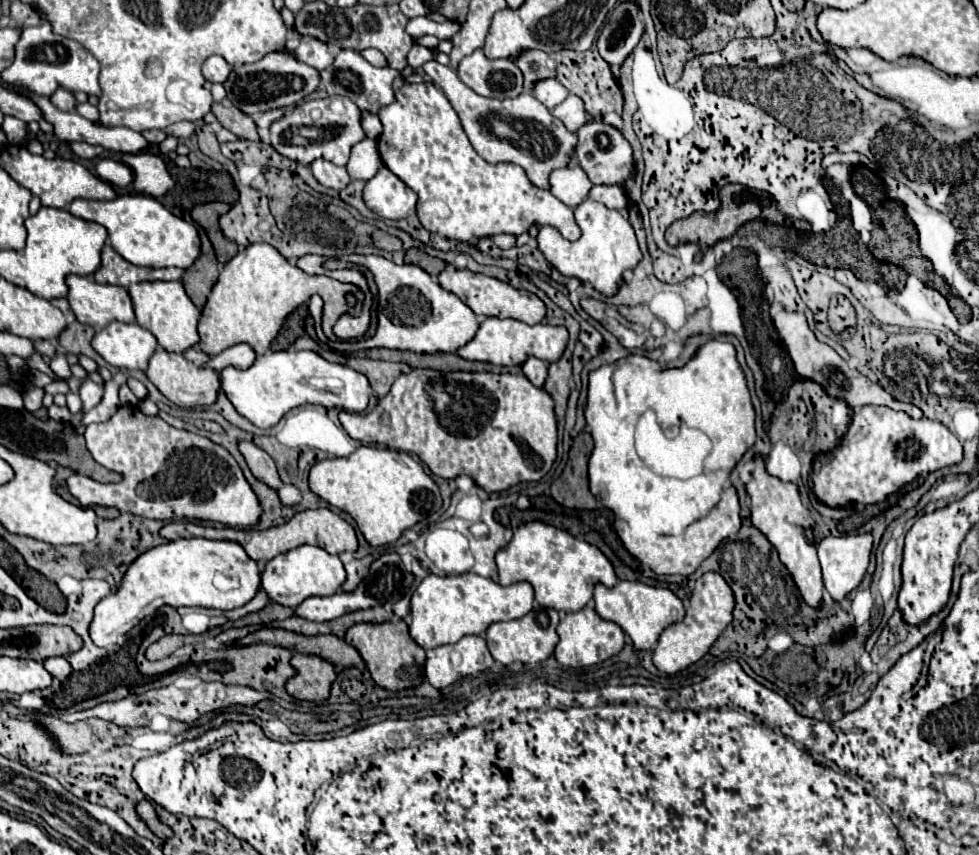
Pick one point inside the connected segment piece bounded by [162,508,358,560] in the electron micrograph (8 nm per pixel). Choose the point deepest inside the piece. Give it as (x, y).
(321, 527)

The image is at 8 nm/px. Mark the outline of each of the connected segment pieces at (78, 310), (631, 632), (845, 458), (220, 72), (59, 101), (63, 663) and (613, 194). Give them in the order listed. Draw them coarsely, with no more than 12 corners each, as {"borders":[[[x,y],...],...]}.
{"borders":[[[68,276],[78,322],[134,322],[126,288]],[[620,580],[594,588],[596,612],[652,650],[684,618],[668,588]],[[888,406],[852,414],[814,458],[830,508],[876,504],[960,460],[942,422]],[[208,56],[202,74],[208,82],[226,82],[232,66]],[[56,90],[52,104],[64,112],[74,112],[78,104],[68,90]],[[48,658],[44,668],[58,680],[66,680],[72,666],[66,658]],[[592,186],[588,196],[608,208],[626,212],[626,192],[620,186]]]}

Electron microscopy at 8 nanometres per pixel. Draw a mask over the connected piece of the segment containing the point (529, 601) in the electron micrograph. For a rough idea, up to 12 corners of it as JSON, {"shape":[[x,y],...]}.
{"shape":[[428,574],[412,596],[424,650],[534,606],[528,582]]}

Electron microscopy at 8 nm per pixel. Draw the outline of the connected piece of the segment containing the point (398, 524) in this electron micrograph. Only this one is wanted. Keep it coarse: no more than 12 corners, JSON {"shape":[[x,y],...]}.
{"shape":[[360,446],[310,468],[310,490],[372,546],[440,510],[406,452]]}

